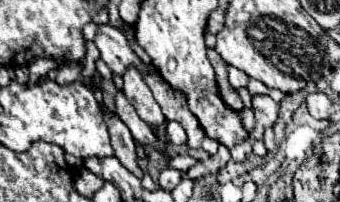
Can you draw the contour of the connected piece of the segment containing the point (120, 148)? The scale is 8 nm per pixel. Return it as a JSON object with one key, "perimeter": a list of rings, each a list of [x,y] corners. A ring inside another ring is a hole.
{"perimeter":[[[106,113],[104,115],[104,121],[108,123],[110,141],[112,141],[112,147],[114,147],[114,153],[118,157],[118,161],[130,173],[134,173],[138,179],[142,179],[144,169],[140,169],[138,163],[136,163],[136,145],[134,145],[134,139],[132,139],[130,131],[126,129],[126,125],[114,113]]]}

